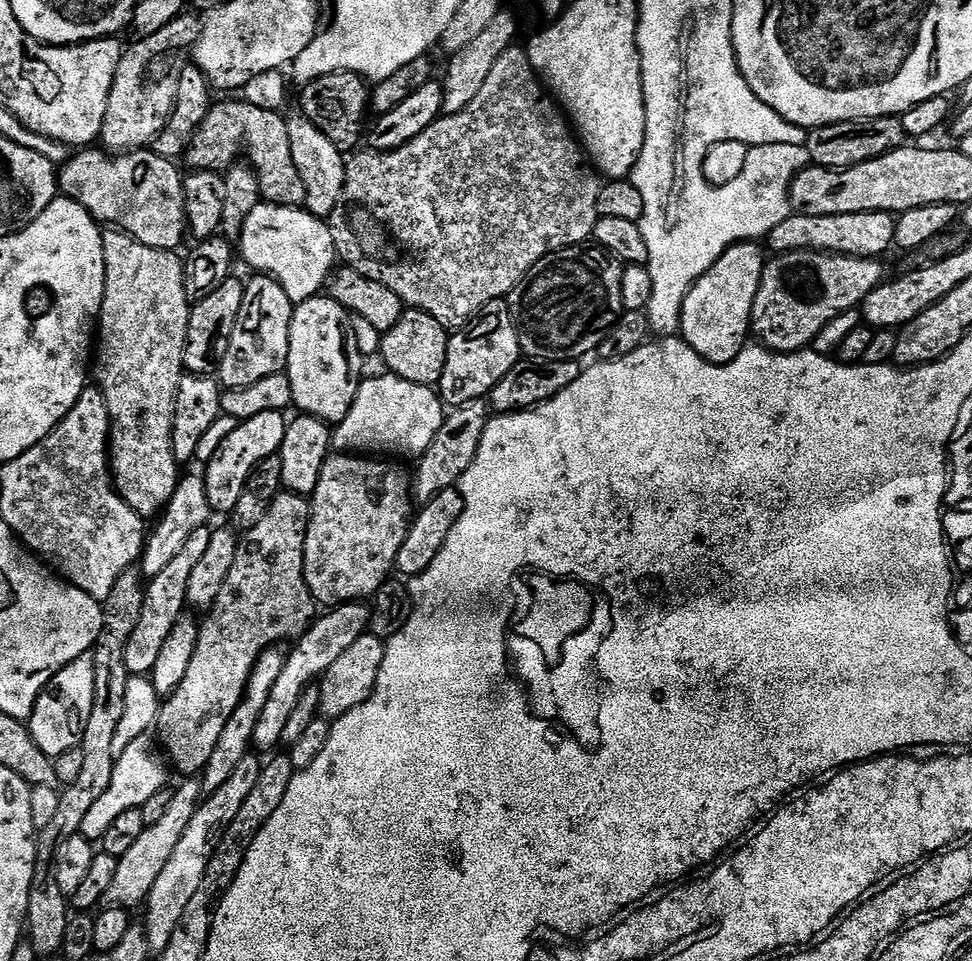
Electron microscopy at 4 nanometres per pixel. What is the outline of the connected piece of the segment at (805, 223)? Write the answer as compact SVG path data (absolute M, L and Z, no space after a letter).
M863 212L862 214L834 214L833 216L798 216L791 215L784 222L778 222L774 230L768 233L766 244L773 253L781 252L837 252L843 256L883 257L883 252L895 245L894 230L896 216L890 212Z

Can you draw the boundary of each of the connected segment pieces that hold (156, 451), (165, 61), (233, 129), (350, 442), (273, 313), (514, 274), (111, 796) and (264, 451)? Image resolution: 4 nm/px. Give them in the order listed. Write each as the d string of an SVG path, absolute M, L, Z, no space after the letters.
M119 230L103 233L102 250L106 282L98 321L98 343L94 348L94 376L96 372L95 383L104 396L106 410L112 419L112 482L124 503L130 505L139 516L151 518L163 513L182 476L174 458L172 415L178 398L178 382L186 375L184 347L188 319L192 313L184 285L184 260L176 257L175 251L142 246L142 242Z
M188 15L177 16L162 30L139 37L137 44L123 49L100 131L99 143L105 149L116 154L147 149L166 126L174 110L182 70L196 46L198 20Z
M242 98L236 100L213 103L202 126L188 143L187 167L201 172L223 173L241 159L240 151L244 151L251 167L256 170L260 194L267 203L301 207L306 198L306 186L302 186L302 174L298 174L298 166L294 166L294 154L290 154L287 119L280 112L250 106Z
M383 375L361 379L350 414L332 428L332 446L337 453L419 458L434 442L434 434L438 434L446 415L439 391L435 387L418 386L418 382L406 382L406 378Z
M256 274L251 278L252 281L245 283L242 310L232 327L232 335L226 340L228 349L218 360L218 379L225 389L254 386L254 382L262 382L262 378L270 378L270 374L288 367L292 300L271 276Z
M520 46L507 48L498 58L498 62L494 62L486 82L482 82L482 91L478 93L478 98L474 98L474 102L470 102L466 110L453 116L441 115L429 128L422 130L418 138L406 142L406 146L395 148L393 152L363 151L357 151L347 157L342 198L326 220L334 238L337 257L347 267L358 270L358 274L374 282L382 282L382 286L390 286L390 290L394 290L394 294L398 294L398 298L402 298L408 308L420 308L430 313L449 330L464 328L487 304L507 298L518 286L518 282L522 282L522 278L526 278L528 271L542 258L552 252L562 252L566 248L583 245L591 237L594 226L600 219L598 194L602 187L602 177L592 167L565 113L536 75L527 51Z
M148 734L139 736L117 755L113 777L109 789L89 809L86 818L82 818L79 835L93 842L103 841L106 830L127 810L140 808L154 796L165 789L168 776L168 764L159 743Z
M267 412L266 414L254 414L254 418L249 420L239 421L237 429L227 434L202 472L206 486L206 498L210 502L213 513L235 513L238 498L242 498L242 490L250 474L266 458L279 453L282 438L286 438L287 429L288 420L284 412Z

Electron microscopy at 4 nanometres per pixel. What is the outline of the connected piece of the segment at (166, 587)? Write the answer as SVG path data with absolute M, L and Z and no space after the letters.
M205 526L194 530L190 539L182 546L181 552L162 569L158 575L147 581L144 589L144 602L142 604L142 619L130 637L130 646L126 646L126 666L129 673L134 676L148 676L154 670L154 662L162 655L162 646L166 646L166 638L170 638L170 630L174 630L174 622L185 615L189 607L186 598L186 585L190 583L190 573L194 566L206 554L210 547L210 538L213 529Z

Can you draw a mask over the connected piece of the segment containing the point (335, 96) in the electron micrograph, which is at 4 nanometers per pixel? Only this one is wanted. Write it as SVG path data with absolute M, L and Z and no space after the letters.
M356 72L326 74L314 82L303 85L301 92L304 93L300 96L299 111L307 116L310 122L314 122L314 126L318 126L318 130L322 130L322 134L326 134L326 138L330 138L330 142L334 142L334 146L338 146L340 152L345 154L351 153L357 147L355 144L359 140L361 143L362 137L365 135L366 124L364 128L364 115L369 115L370 112L370 88L364 77Z

